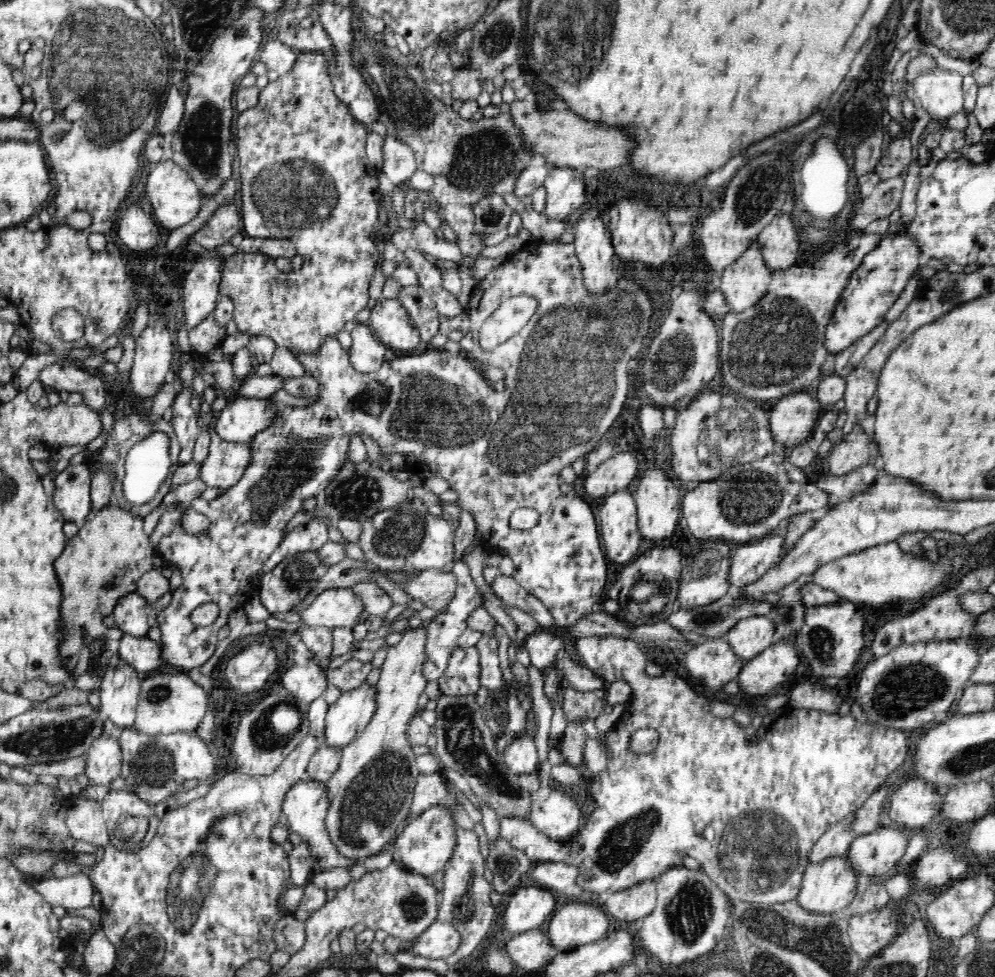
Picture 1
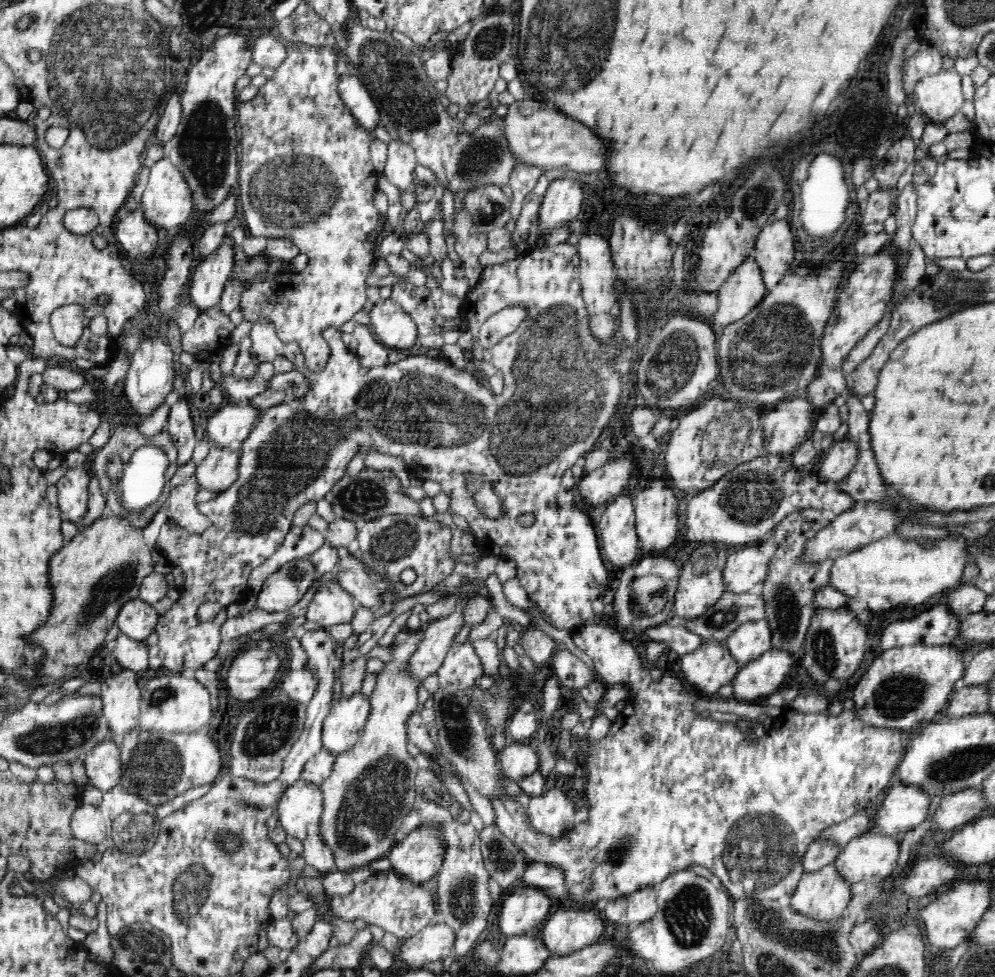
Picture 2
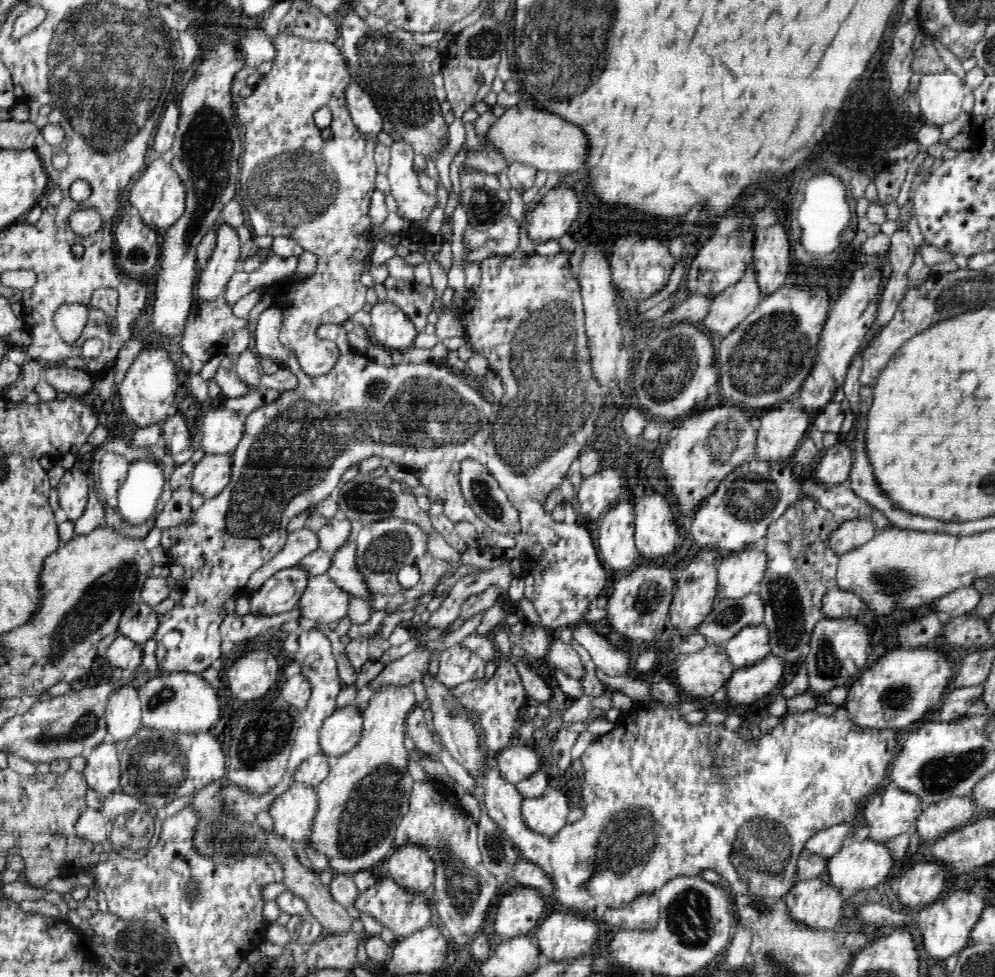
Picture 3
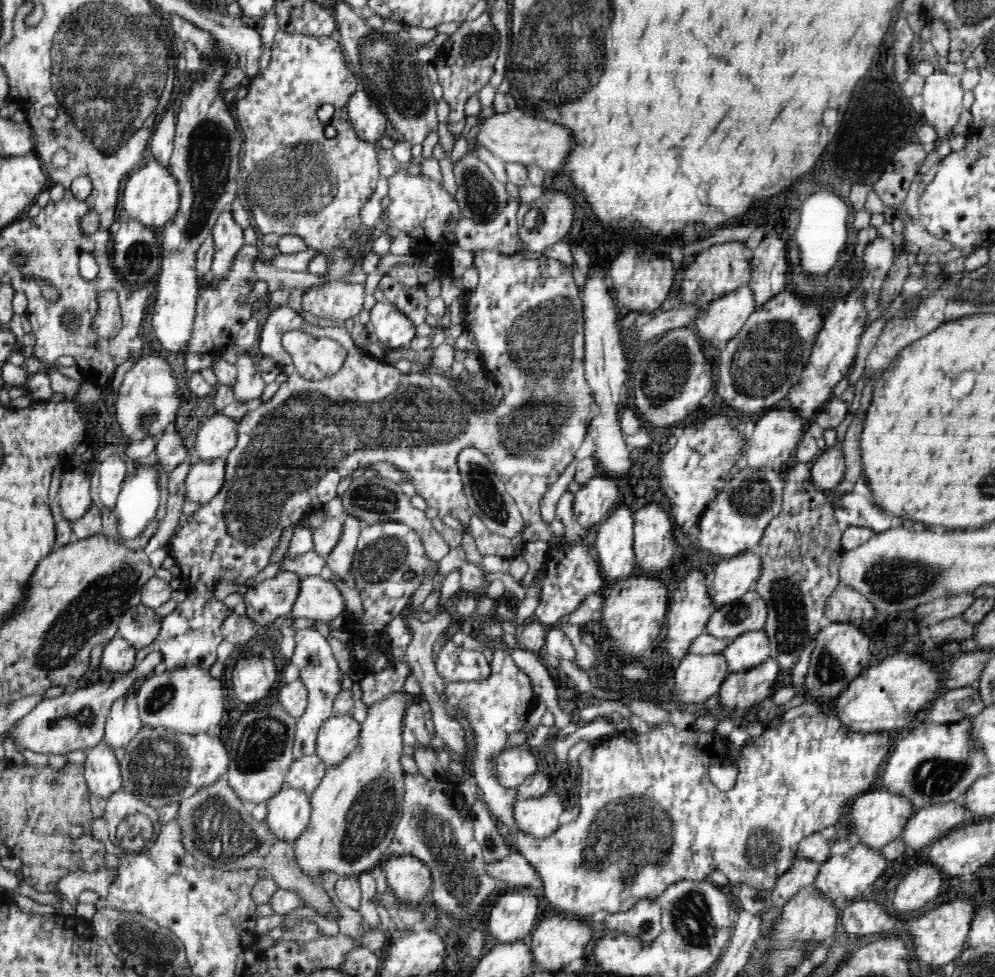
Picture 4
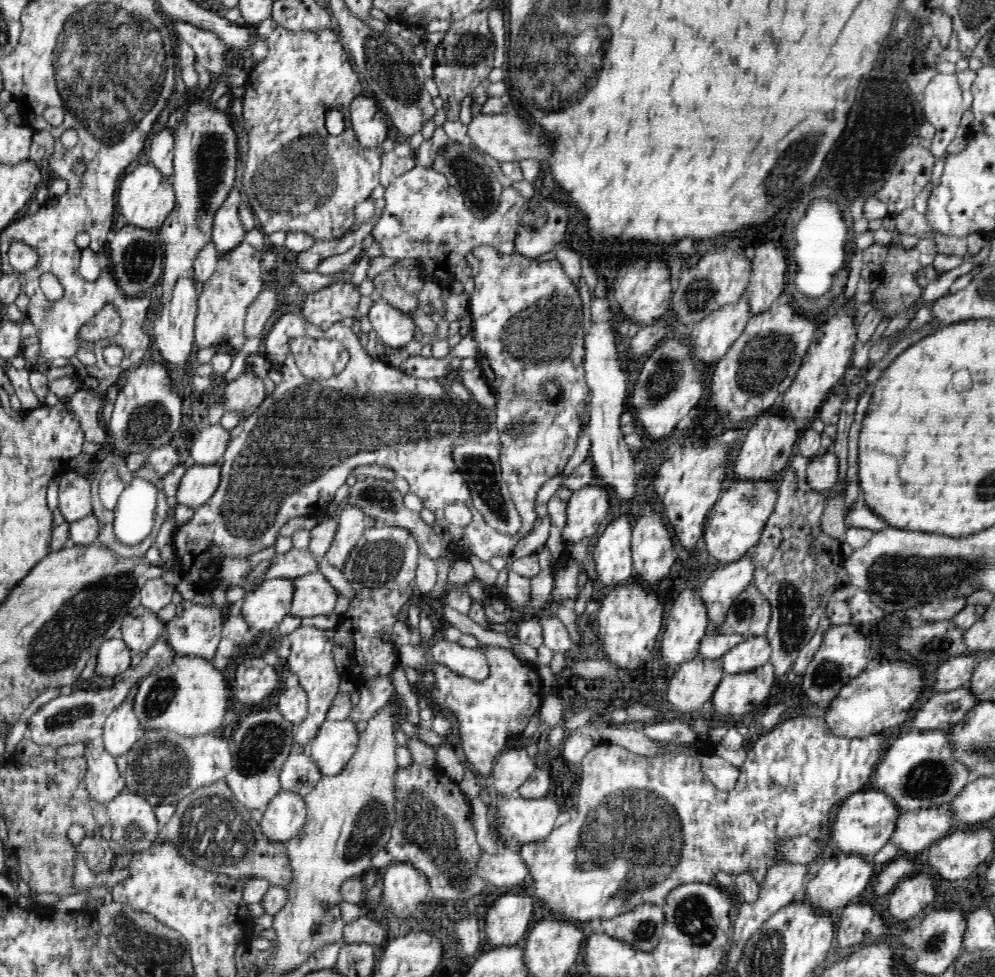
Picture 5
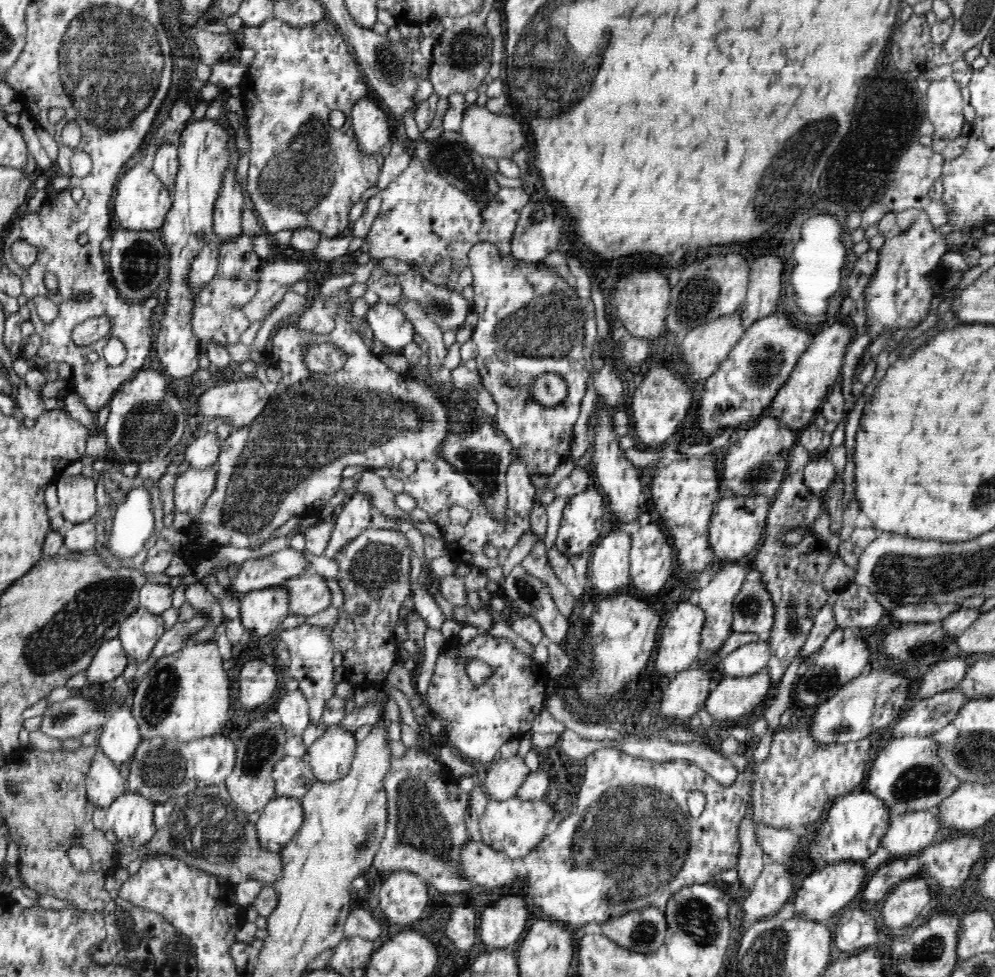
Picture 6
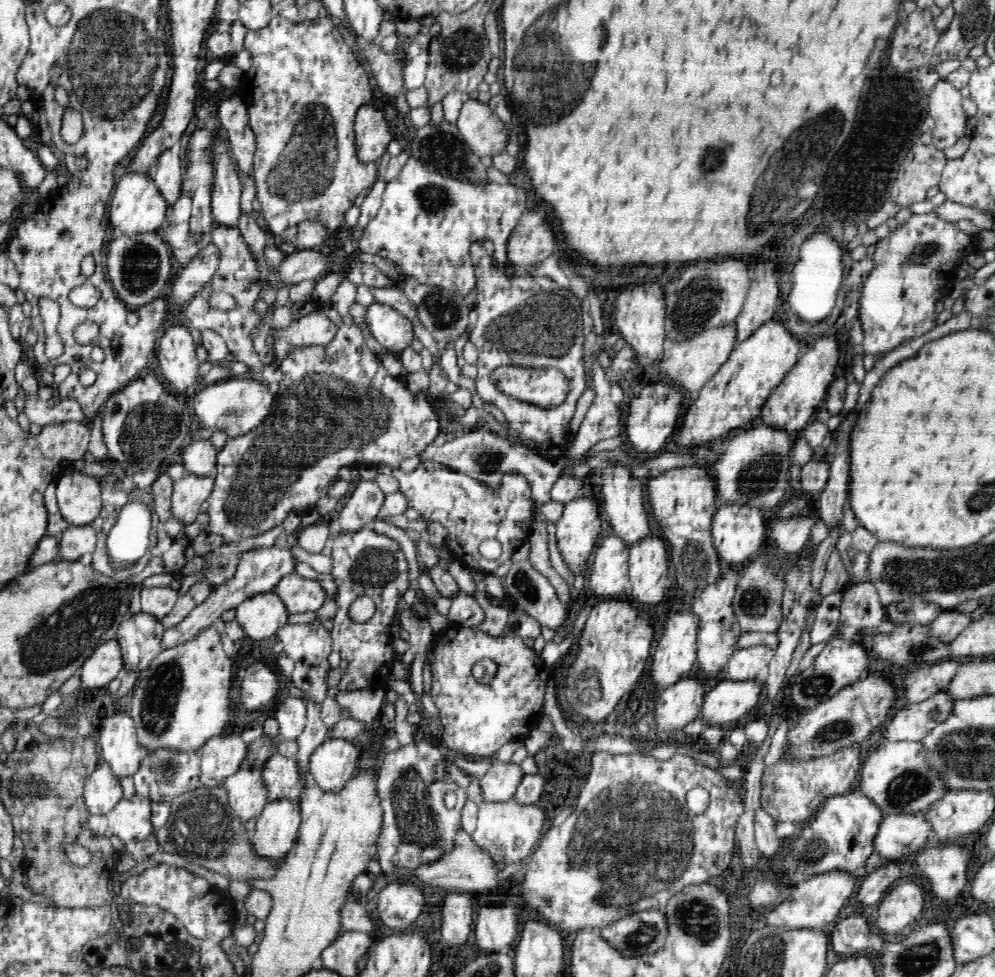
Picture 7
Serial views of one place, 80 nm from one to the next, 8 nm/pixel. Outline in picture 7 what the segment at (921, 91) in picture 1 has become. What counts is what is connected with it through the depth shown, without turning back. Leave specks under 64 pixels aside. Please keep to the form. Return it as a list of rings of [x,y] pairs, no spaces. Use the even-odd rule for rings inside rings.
[[[941,79],[929,91],[928,103],[931,121],[935,123],[932,144],[943,151],[965,136],[969,118],[962,107],[963,98],[948,79]]]

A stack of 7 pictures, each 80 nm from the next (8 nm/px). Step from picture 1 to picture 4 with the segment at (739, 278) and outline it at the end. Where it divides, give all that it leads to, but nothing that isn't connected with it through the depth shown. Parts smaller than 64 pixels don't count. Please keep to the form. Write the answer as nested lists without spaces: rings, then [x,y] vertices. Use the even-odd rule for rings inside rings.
[[[740,285],[735,293],[714,301],[708,306],[708,313],[702,314],[695,320],[698,337],[704,342],[706,340],[724,342],[724,344],[710,344],[712,348],[723,348],[743,327],[743,324],[755,312],[756,307],[750,285]]]

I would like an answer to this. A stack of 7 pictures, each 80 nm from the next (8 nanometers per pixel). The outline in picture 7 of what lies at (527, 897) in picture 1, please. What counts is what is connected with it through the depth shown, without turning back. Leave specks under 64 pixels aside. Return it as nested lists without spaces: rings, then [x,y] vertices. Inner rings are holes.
[[[510,900],[504,906],[480,908],[474,922],[476,944],[484,950],[492,950],[492,953],[508,953],[512,942],[518,936],[518,918],[518,908]]]

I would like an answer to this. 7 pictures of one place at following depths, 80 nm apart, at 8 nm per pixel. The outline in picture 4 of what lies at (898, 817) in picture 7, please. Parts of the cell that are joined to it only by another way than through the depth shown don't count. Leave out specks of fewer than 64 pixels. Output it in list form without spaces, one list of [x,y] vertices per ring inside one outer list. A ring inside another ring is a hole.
[[[960,800],[920,807],[912,815],[900,836],[906,846],[914,850],[930,846],[967,819],[966,809]]]

